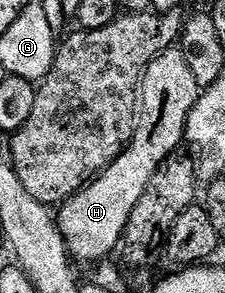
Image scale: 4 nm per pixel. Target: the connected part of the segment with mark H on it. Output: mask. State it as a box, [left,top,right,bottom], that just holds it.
[58,47,200,262]

